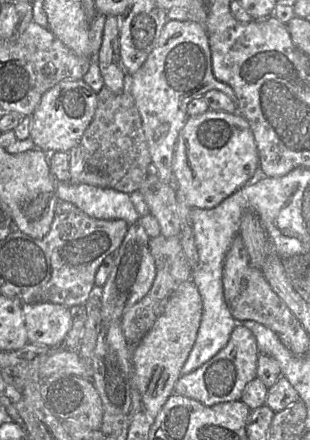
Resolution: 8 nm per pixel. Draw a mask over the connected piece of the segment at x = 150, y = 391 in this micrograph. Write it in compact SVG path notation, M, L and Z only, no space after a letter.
M192 280L182 282L166 302L163 313L132 352L132 385L139 391L152 421L174 392L181 369L195 343L202 312L202 298L195 283Z

